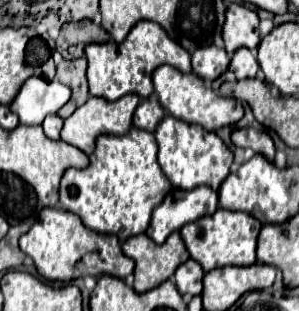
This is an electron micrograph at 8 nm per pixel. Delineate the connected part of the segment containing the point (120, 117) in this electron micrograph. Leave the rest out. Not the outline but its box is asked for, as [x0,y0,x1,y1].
[62,95,138,155]

